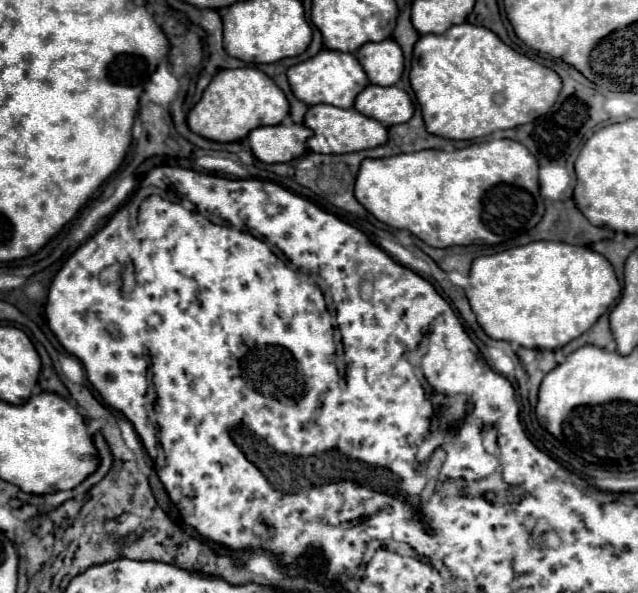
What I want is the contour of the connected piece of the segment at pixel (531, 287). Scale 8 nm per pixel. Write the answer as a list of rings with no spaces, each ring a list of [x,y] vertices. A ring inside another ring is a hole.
[[[533,241],[495,255],[477,257],[469,271],[469,289],[465,289],[477,323],[491,339],[511,341],[527,349],[559,349],[585,333],[621,295],[621,285],[611,263],[581,245],[557,241]]]

